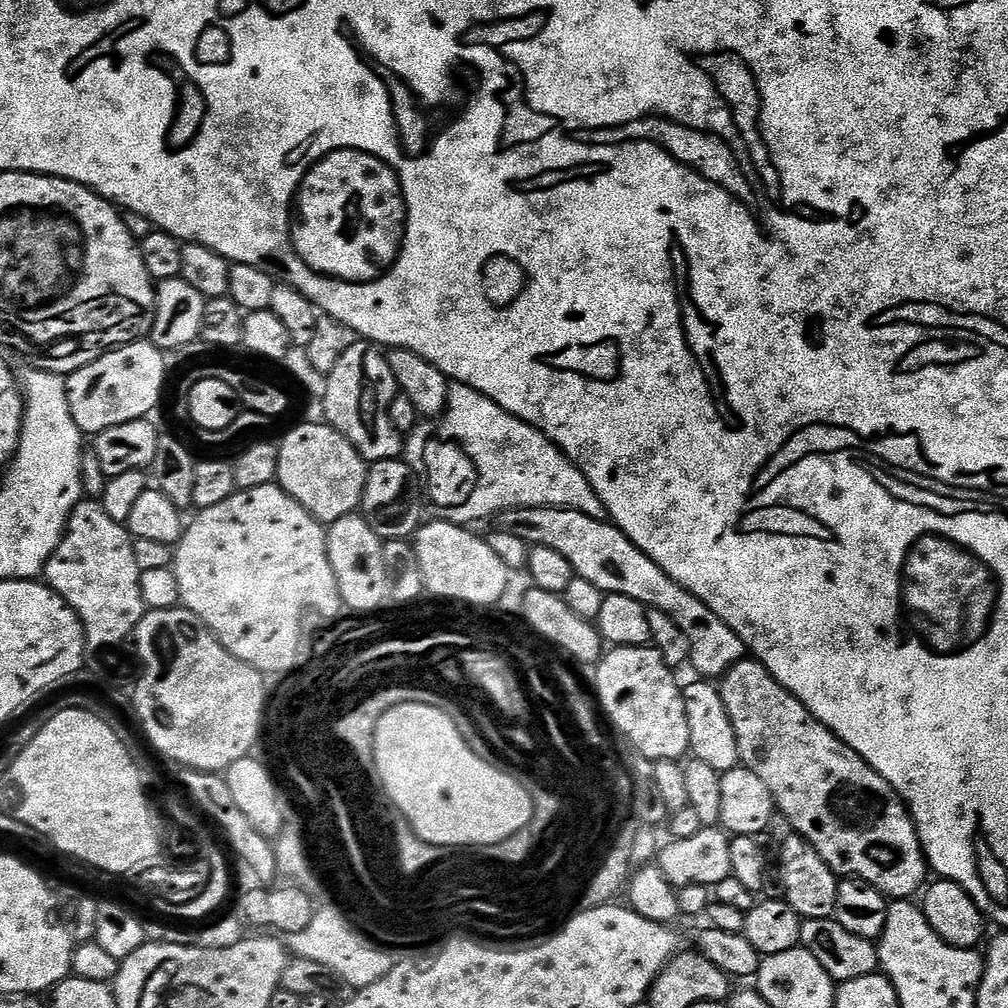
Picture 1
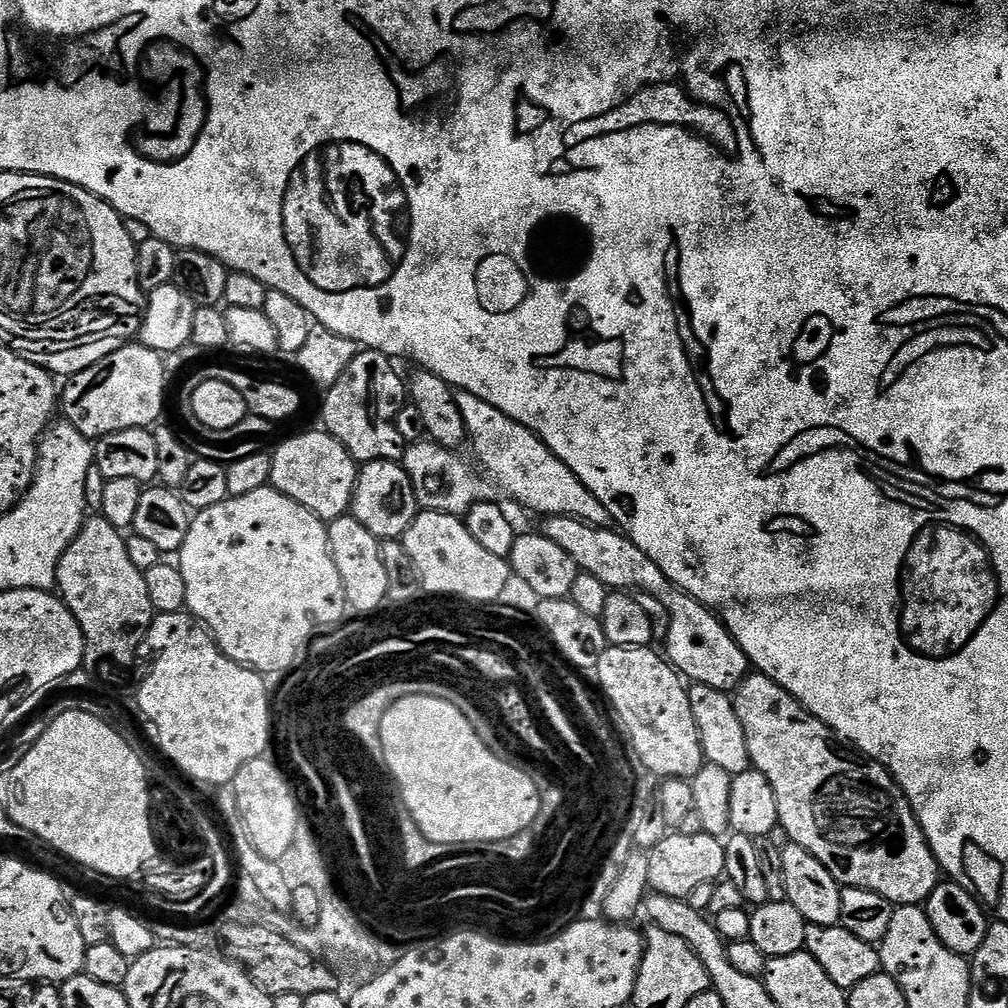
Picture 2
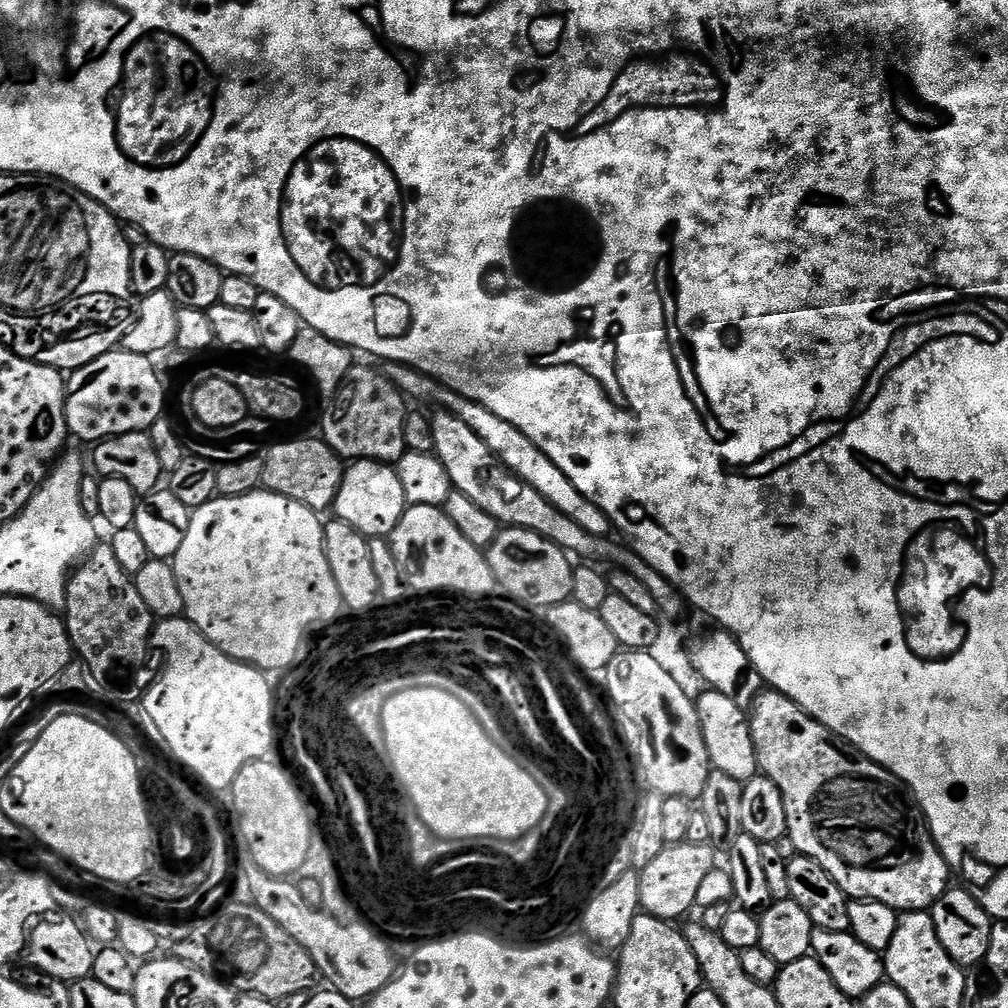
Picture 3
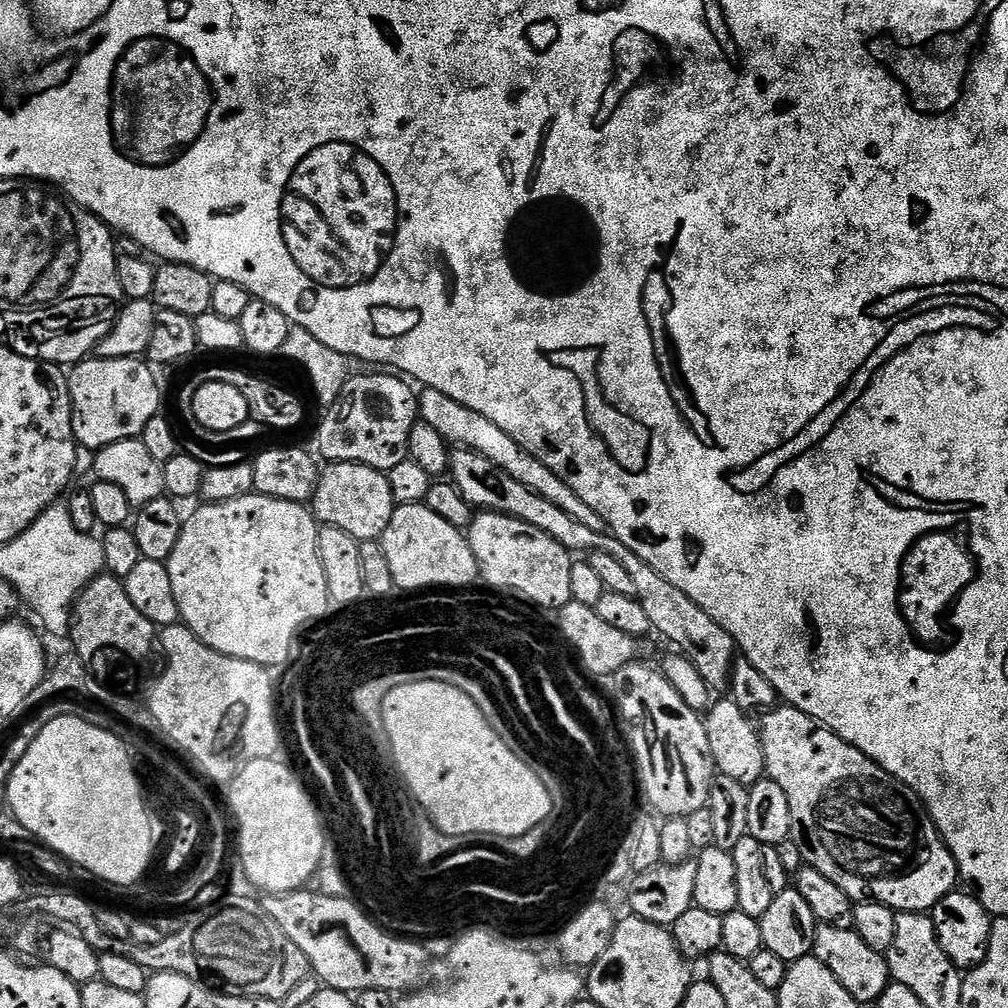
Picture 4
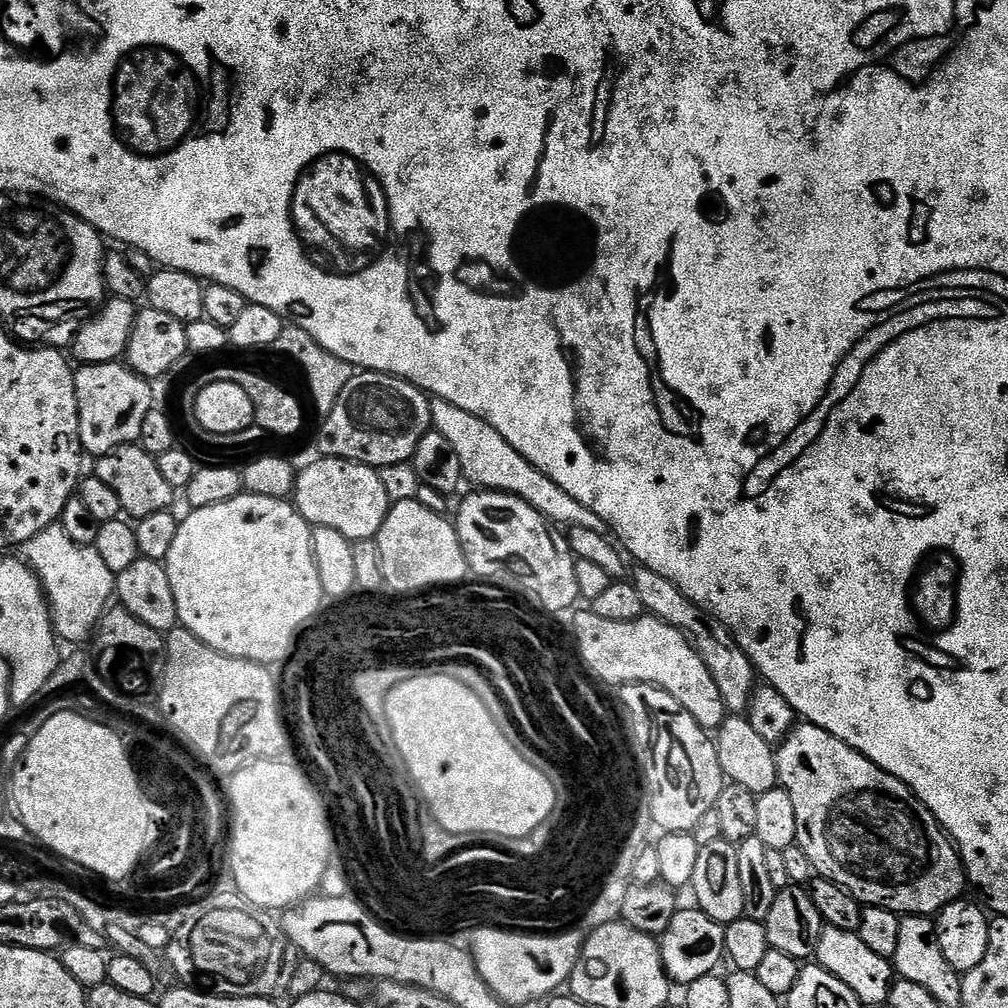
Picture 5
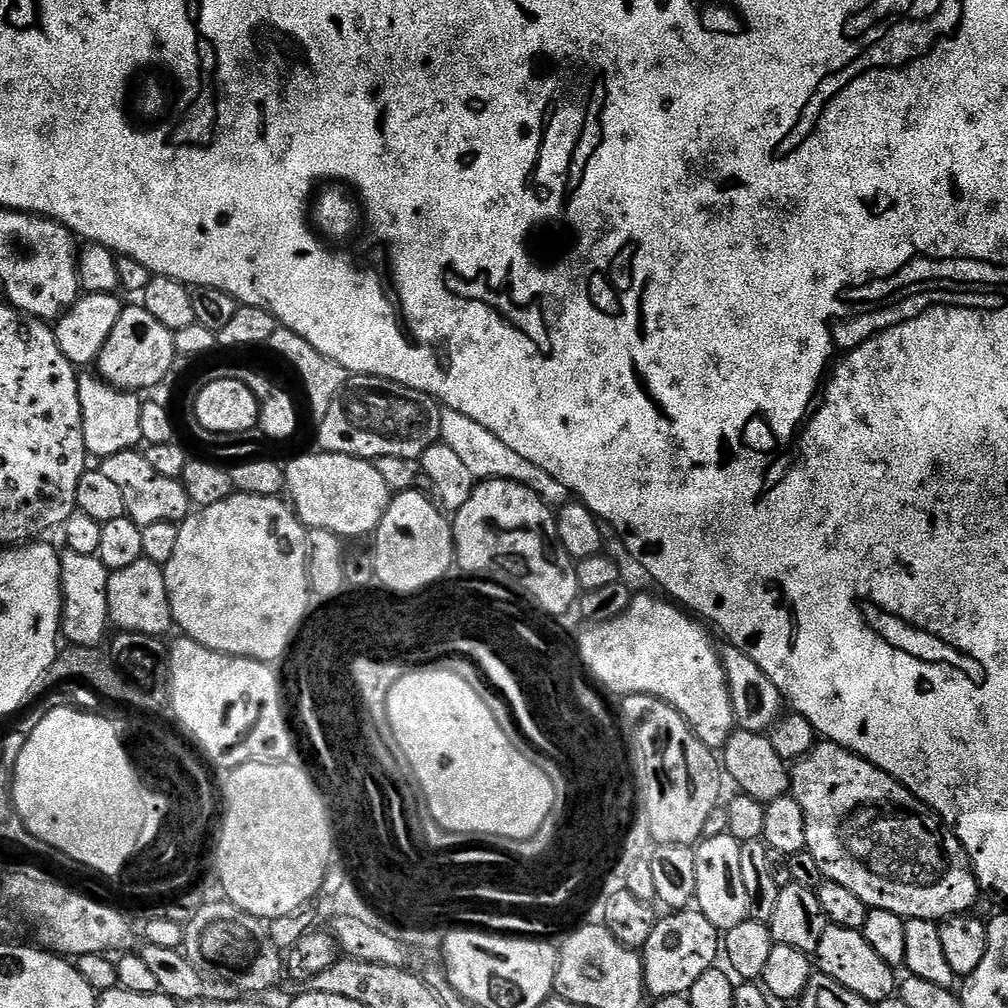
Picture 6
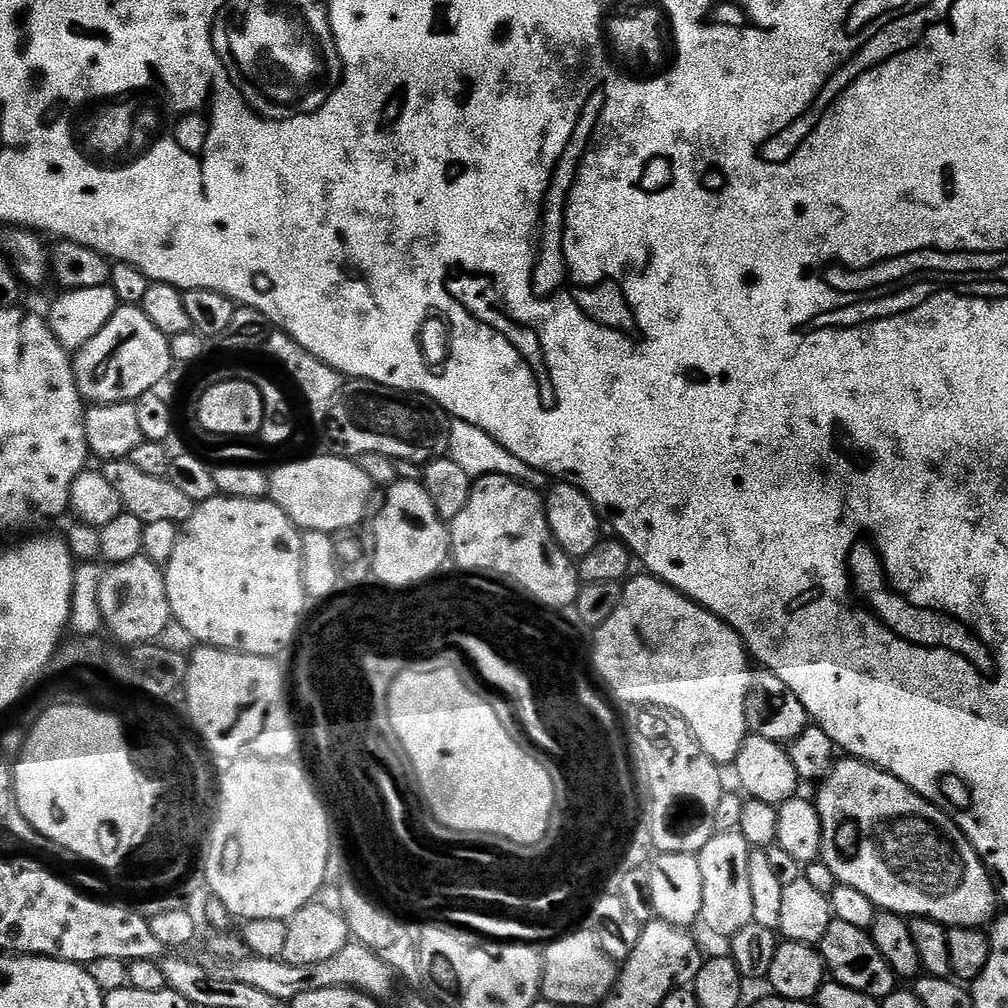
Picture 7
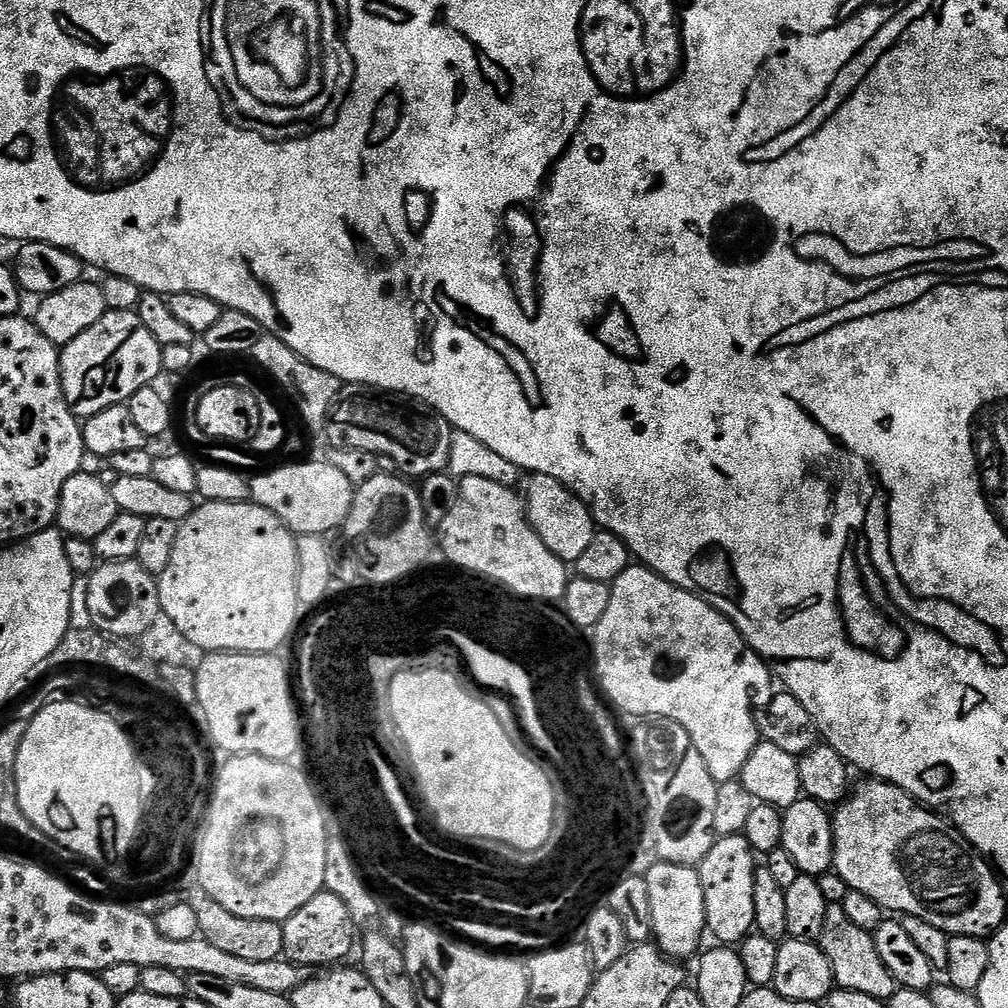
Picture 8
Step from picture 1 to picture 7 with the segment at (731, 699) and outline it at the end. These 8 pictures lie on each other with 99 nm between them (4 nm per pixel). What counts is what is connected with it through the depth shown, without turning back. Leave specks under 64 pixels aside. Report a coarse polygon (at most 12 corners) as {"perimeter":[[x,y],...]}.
{"perimeter":[[837,759],[820,860],[880,912],[983,929],[998,888],[952,817]]}

